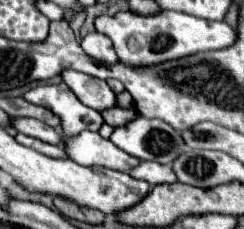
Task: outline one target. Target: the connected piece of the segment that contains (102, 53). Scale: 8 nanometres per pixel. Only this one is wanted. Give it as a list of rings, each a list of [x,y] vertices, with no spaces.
[[[91,32],[87,34],[83,40],[81,40],[81,48],[87,56],[91,56],[93,60],[97,62],[103,62],[103,64],[115,64],[119,62],[115,50],[113,50],[113,44],[107,36],[99,34],[99,32]]]

